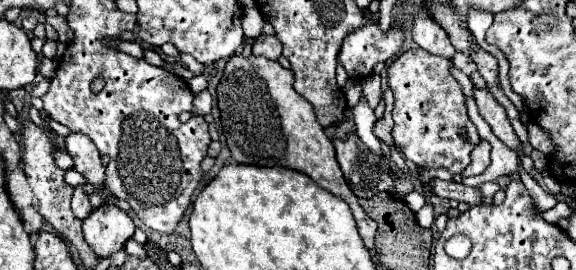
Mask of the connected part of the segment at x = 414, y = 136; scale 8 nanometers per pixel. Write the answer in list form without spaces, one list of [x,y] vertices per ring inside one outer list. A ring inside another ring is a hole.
[[[412,48],[388,66],[388,86],[396,100],[392,110],[394,146],[418,168],[448,168],[458,174],[470,164],[470,154],[480,138],[468,116],[462,86],[450,74],[450,68],[452,60]],[[462,128],[466,130],[466,140],[460,136]]]

